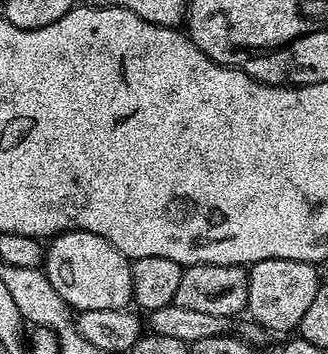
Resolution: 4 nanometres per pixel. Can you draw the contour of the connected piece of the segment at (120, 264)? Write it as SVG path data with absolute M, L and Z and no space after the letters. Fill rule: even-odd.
M64 231L54 236L45 247L45 270L49 285L61 293L76 311L89 309L124 310L132 302L132 260L121 254L105 237L84 231Z

